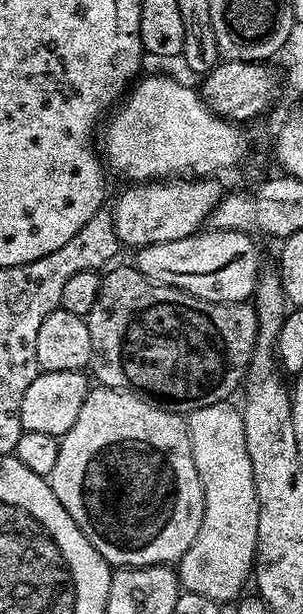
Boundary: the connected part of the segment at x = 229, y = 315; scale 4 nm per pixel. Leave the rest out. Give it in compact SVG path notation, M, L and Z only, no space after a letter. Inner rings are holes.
M113 265L101 277L98 300L94 300L94 308L90 310L86 319L90 328L90 348L92 349L91 377L99 385L111 390L127 390L141 396L147 396L151 401L163 406L165 410L173 410L175 414L181 416L188 415L191 410L206 408L210 404L229 401L233 397L231 394L235 390L237 393L241 389L244 375L248 373L248 365L254 352L254 344L258 336L258 316L255 305L248 302L207 302L201 298L195 298L192 294L186 293L185 290L179 290L173 286L160 286L156 282L151 282L146 276L140 274L135 265L120 265Z

